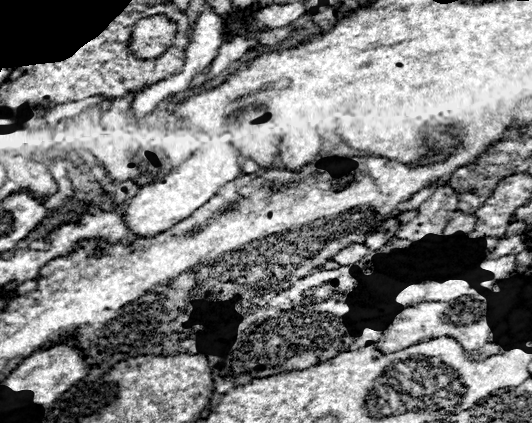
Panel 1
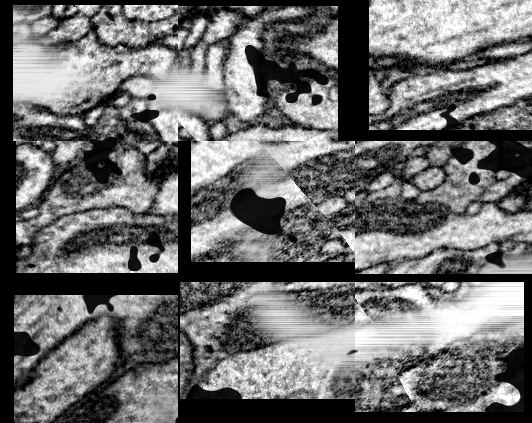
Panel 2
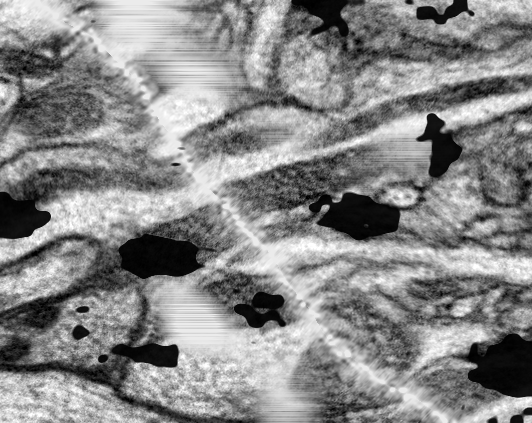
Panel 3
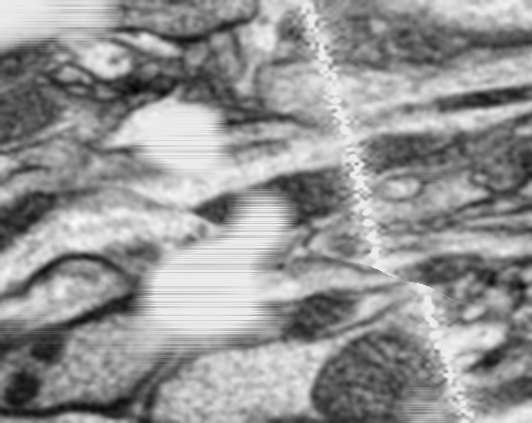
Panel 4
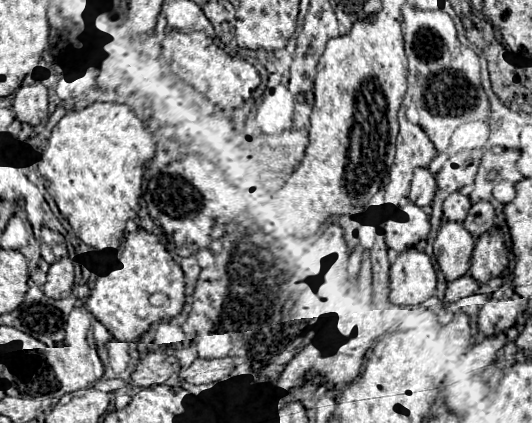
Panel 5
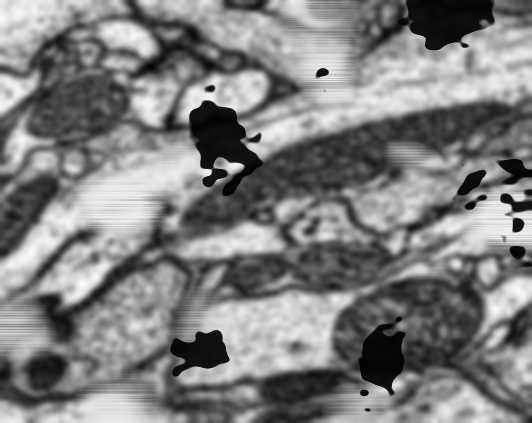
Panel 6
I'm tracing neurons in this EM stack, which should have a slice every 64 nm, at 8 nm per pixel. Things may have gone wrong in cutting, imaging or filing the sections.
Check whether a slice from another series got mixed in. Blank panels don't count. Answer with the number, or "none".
5

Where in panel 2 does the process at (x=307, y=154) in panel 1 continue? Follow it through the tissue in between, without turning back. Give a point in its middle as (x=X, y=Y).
(x=246, y=99)

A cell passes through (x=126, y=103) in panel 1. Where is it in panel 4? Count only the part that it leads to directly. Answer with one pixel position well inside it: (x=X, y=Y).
(x=62, y=57)

